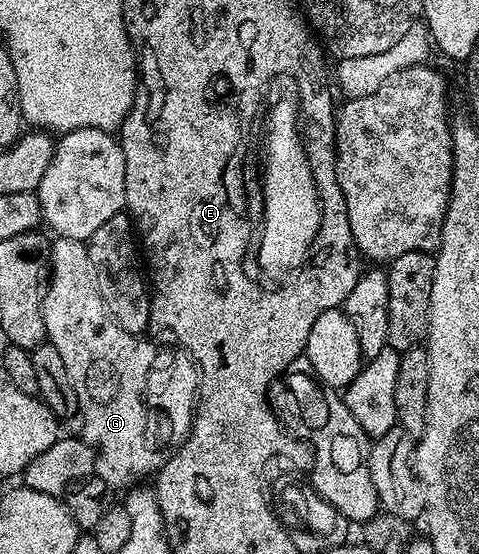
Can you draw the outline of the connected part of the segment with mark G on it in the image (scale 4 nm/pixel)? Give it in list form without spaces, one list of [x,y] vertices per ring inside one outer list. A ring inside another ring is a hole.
[[[58,237],[51,244],[50,260],[48,262],[48,284],[45,286],[42,294],[42,314],[44,315],[44,327],[46,328],[46,341],[52,347],[56,347],[56,351],[60,351],[60,355],[64,359],[64,368],[68,370],[68,379],[72,379],[72,387],[76,387],[78,412],[80,414],[80,422],[82,421],[82,432],[80,433],[87,444],[94,449],[95,474],[111,490],[123,489],[123,491],[126,491],[139,483],[145,482],[142,481],[145,477],[153,478],[158,470],[161,469],[163,463],[185,443],[186,436],[190,434],[190,428],[194,425],[200,370],[194,364],[194,360],[190,358],[190,354],[186,350],[177,347],[166,347],[166,350],[159,355],[158,361],[155,361],[156,349],[154,346],[149,345],[146,341],[142,341],[146,339],[143,339],[141,336],[124,331],[124,327],[120,327],[120,323],[116,323],[116,319],[112,319],[108,307],[104,307],[104,299],[100,299],[100,287],[96,283],[96,271],[92,271],[92,259],[88,255],[86,246],[87,242],[85,241],[77,241],[67,237]]]

